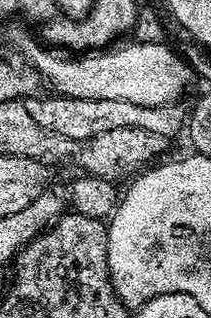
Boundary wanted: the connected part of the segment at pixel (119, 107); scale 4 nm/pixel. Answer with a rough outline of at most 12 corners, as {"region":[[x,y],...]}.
{"region":[[50,97],[30,107],[41,129],[86,141],[139,127],[171,136],[185,126],[179,104]]}

